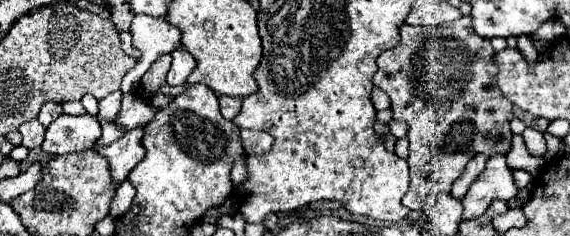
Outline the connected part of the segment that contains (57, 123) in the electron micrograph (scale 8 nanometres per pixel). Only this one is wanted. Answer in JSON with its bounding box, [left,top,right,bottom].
[41,113,101,155]

